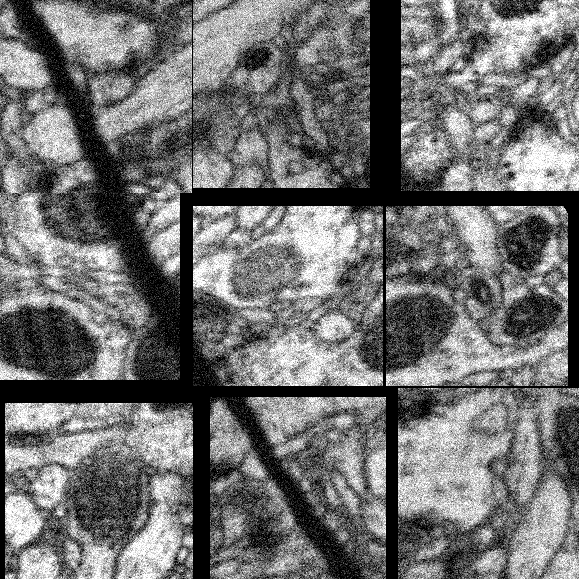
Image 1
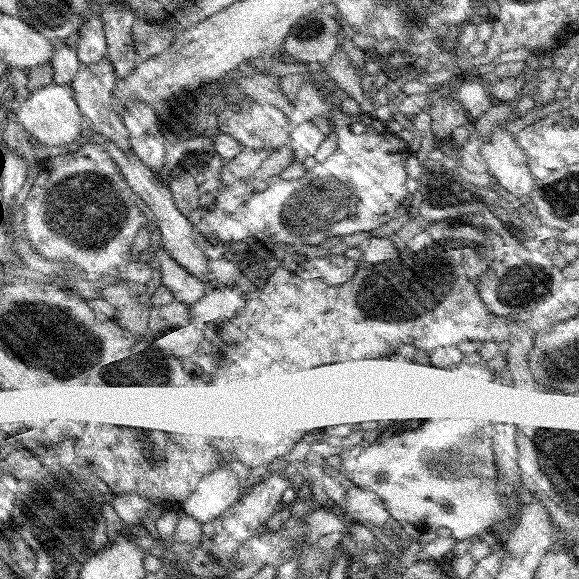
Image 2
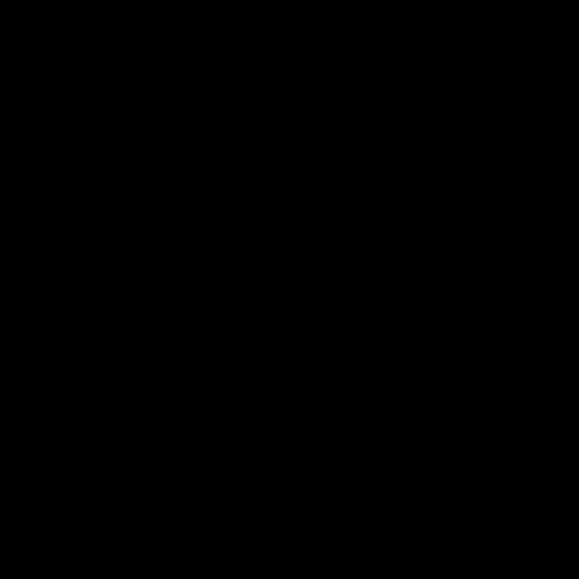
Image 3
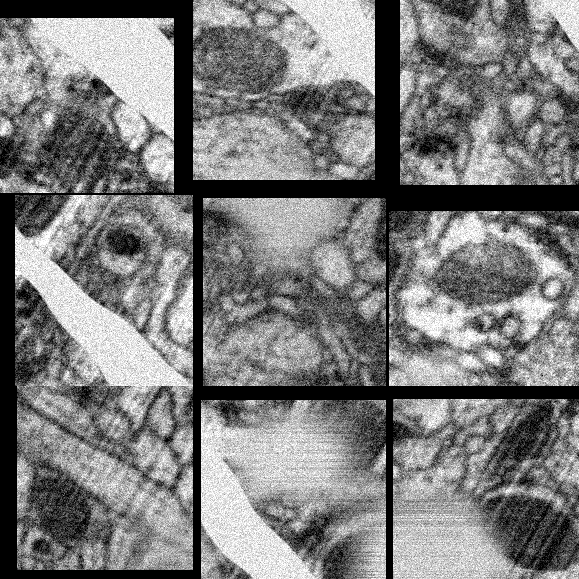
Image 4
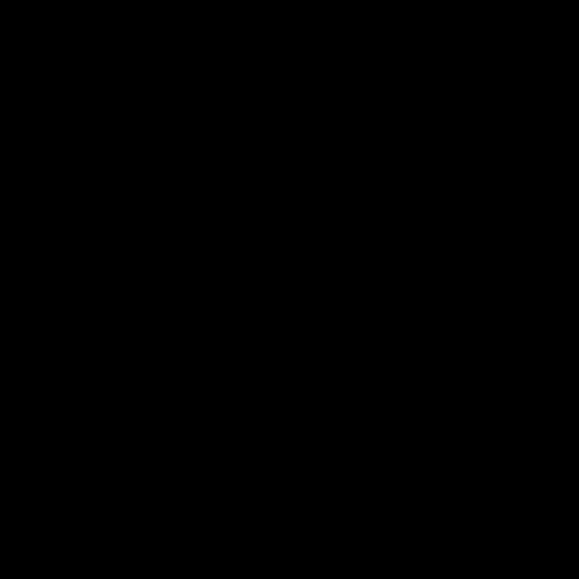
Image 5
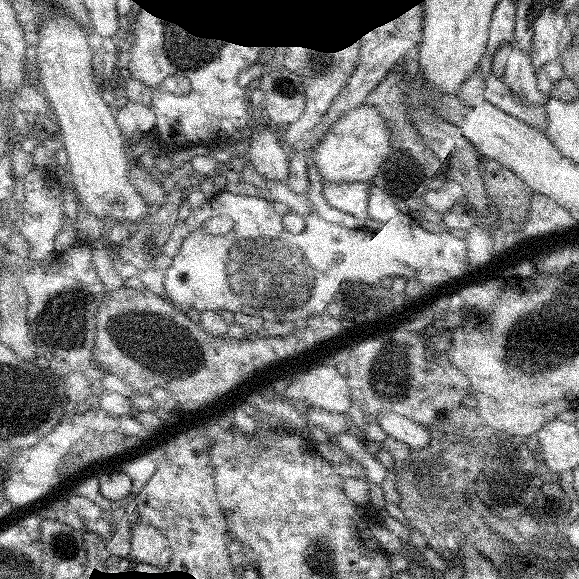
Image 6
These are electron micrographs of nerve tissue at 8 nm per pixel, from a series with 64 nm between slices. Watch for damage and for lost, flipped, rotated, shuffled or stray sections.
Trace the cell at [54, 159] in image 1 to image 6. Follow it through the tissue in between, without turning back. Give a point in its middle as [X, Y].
[576, 130]

